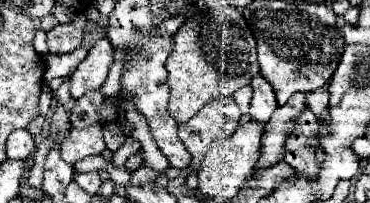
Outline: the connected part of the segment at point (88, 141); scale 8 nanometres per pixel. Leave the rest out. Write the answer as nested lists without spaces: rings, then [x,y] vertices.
[[[93,125],[87,129],[71,129],[67,137],[61,141],[61,157],[65,163],[75,165],[79,159],[103,153],[103,127]]]

